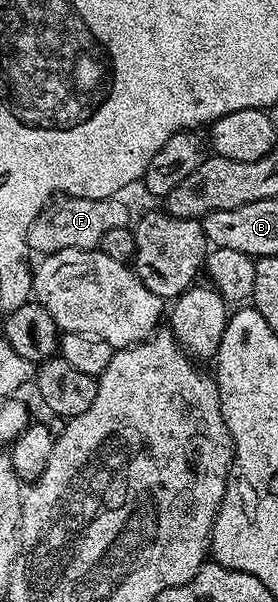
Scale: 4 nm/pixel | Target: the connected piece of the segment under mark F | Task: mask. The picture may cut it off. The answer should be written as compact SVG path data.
M67 197L50 200L37 216L35 223L27 231L27 243L34 254L44 255L64 249L96 249L103 235L115 227L129 225L129 209L117 197L107 199L87 199L86 197Z

